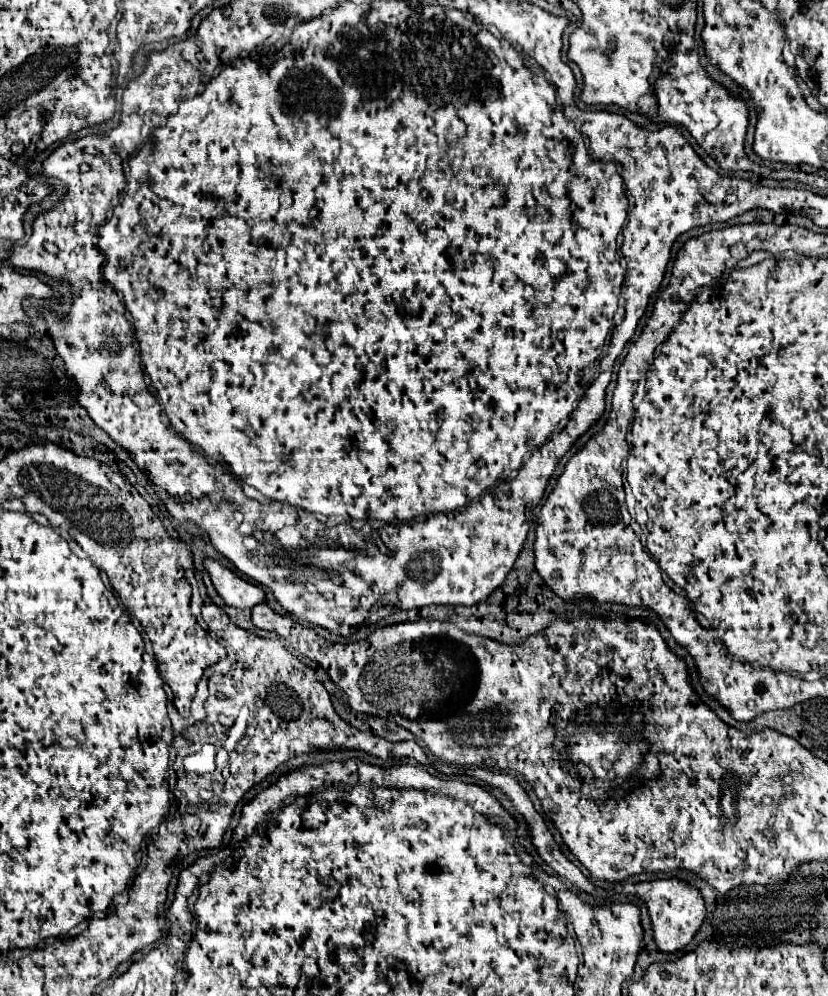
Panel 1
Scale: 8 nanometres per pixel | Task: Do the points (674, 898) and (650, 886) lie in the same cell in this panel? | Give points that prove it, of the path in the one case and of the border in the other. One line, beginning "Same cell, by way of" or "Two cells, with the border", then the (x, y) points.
Same cell, by way of (663, 890)

